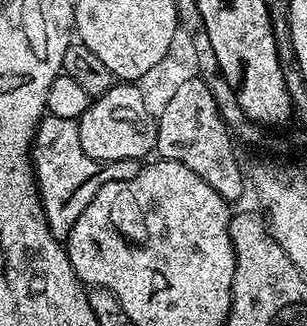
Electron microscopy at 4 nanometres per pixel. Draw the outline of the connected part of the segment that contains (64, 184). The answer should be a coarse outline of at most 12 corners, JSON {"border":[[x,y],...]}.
{"border":[[46,115],[31,149],[51,234],[68,241],[107,182],[140,160],[87,158],[77,121]]}

